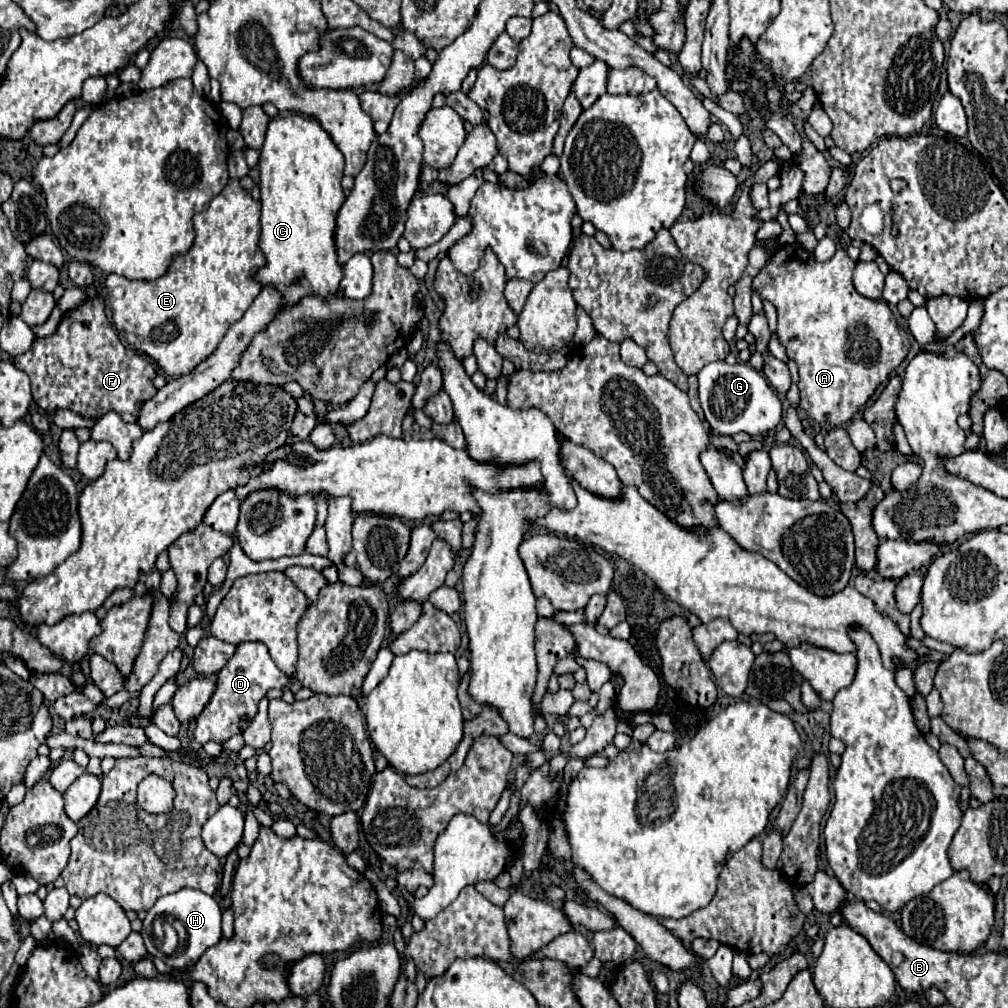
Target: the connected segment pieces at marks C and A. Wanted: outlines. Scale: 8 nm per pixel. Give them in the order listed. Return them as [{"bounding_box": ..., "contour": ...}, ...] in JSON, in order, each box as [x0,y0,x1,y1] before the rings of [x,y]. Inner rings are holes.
[{"bounding_box":[256,112,346,306],"contour":[[[290,112],[270,120],[258,166],[262,194],[260,248],[266,256],[266,266],[258,270],[256,280],[262,286],[272,284],[282,290],[286,306],[294,306],[312,292],[324,298],[340,292],[342,268],[336,262],[334,228],[336,214],[346,198],[340,186],[342,152],[314,118]]]},{"bounding_box":[752,244,910,426],"contour":[[[790,244],[780,246],[774,252],[772,262],[762,268],[752,284],[758,294],[770,300],[778,310],[780,342],[784,344],[788,358],[798,364],[800,408],[804,408],[816,422],[828,422],[832,426],[846,424],[858,410],[862,410],[876,388],[888,380],[890,372],[900,366],[910,350],[910,334],[900,328],[888,304],[864,298],[856,292],[852,270],[854,262],[844,248],[838,248],[828,262],[816,262],[800,244]]]}]

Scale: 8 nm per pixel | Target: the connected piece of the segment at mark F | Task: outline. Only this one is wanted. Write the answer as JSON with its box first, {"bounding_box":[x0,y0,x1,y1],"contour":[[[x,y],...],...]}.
{"bounding_box":[12,296,156,422],"contour":[[[102,296],[66,312],[52,336],[36,338],[28,352],[12,358],[12,364],[30,376],[34,402],[46,412],[68,408],[90,420],[114,410],[124,422],[136,422],[140,406],[156,394],[152,384],[156,376],[154,364],[136,350],[120,344],[118,332],[114,332],[106,318]]]}

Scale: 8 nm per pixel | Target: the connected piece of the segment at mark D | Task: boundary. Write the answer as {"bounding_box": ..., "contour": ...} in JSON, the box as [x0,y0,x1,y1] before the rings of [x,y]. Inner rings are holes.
{"bounding_box":[194,642,290,746],"contour":[[[242,642],[236,646],[236,656],[216,674],[216,690],[206,708],[196,718],[194,742],[204,746],[206,742],[224,742],[242,732],[240,722],[244,718],[254,720],[258,714],[258,702],[272,688],[286,688],[290,678],[272,662],[268,648],[262,642]]]}

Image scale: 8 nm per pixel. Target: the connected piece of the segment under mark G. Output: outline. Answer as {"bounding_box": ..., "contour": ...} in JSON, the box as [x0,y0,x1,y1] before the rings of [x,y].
{"bounding_box":[698,362,782,436],"contour":[[[710,362],[698,372],[700,384],[700,404],[706,414],[708,424],[718,430],[722,436],[736,432],[746,432],[750,436],[772,432],[782,420],[782,404],[768,384],[762,372],[754,370],[750,364],[736,362],[734,366],[726,362]]]}

